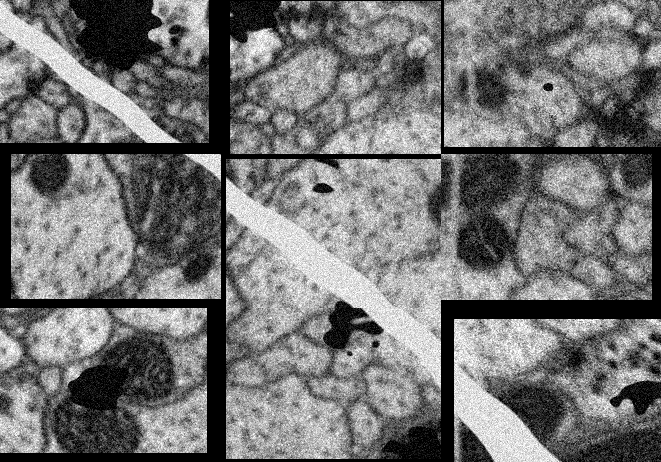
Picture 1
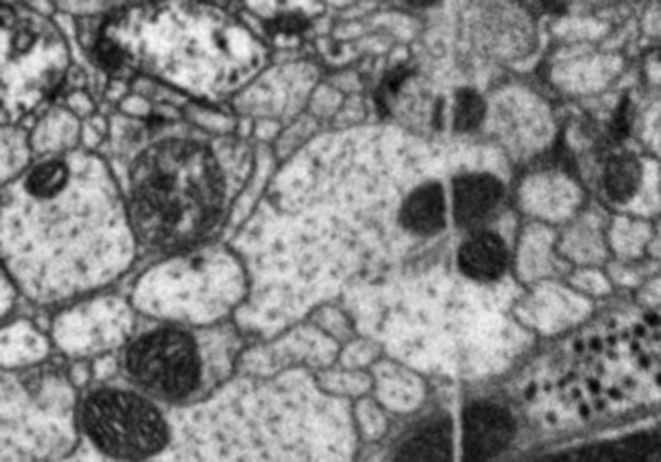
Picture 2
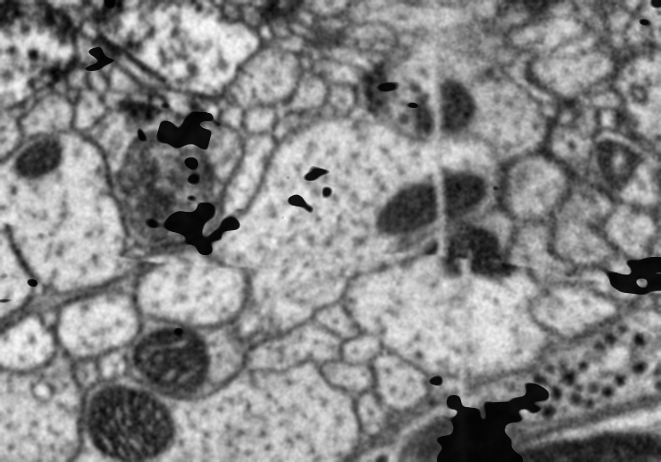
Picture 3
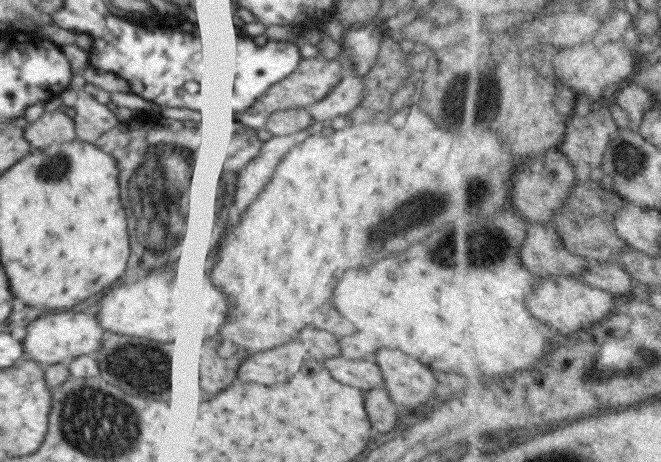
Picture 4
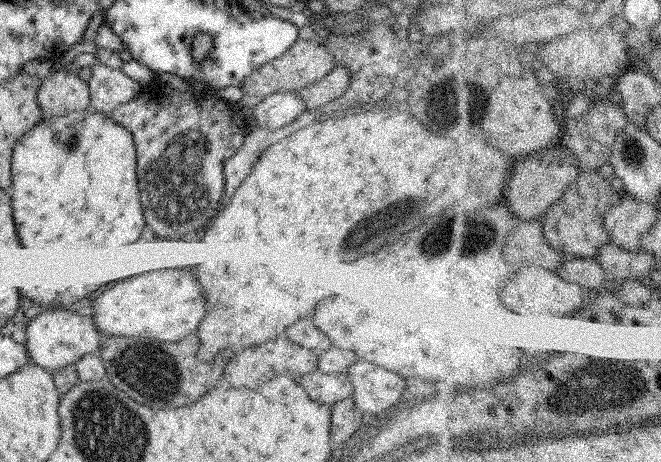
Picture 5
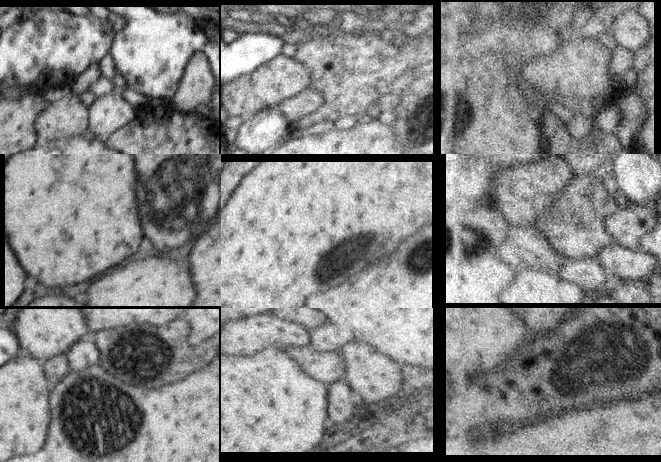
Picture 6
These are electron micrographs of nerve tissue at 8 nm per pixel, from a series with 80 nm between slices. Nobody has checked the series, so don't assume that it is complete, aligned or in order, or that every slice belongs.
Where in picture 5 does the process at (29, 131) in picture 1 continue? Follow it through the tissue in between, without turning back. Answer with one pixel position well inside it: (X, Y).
(69, 91)

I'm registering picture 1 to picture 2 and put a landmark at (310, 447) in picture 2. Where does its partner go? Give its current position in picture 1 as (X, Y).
(302, 450)

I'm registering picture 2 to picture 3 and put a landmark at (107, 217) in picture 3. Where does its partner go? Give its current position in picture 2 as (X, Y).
(120, 227)

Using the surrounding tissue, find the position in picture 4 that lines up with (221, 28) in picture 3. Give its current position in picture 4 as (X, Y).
(249, 53)

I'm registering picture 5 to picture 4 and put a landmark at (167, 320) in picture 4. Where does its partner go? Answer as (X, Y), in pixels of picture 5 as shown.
(179, 319)

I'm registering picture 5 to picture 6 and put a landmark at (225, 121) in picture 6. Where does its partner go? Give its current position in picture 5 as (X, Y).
(241, 100)

